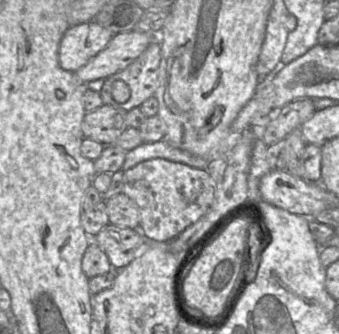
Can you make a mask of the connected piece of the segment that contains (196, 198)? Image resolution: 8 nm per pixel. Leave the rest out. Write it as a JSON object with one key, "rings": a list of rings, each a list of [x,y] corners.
{"rings":[[[154,158],[124,172],[122,193],[138,206],[138,229],[145,240],[167,243],[209,211],[214,201],[215,181],[205,169]]]}

